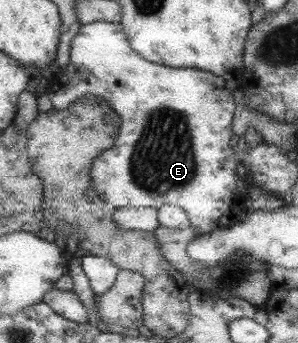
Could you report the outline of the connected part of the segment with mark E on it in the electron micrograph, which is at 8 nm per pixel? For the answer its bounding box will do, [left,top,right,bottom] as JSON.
[45,21,244,235]

